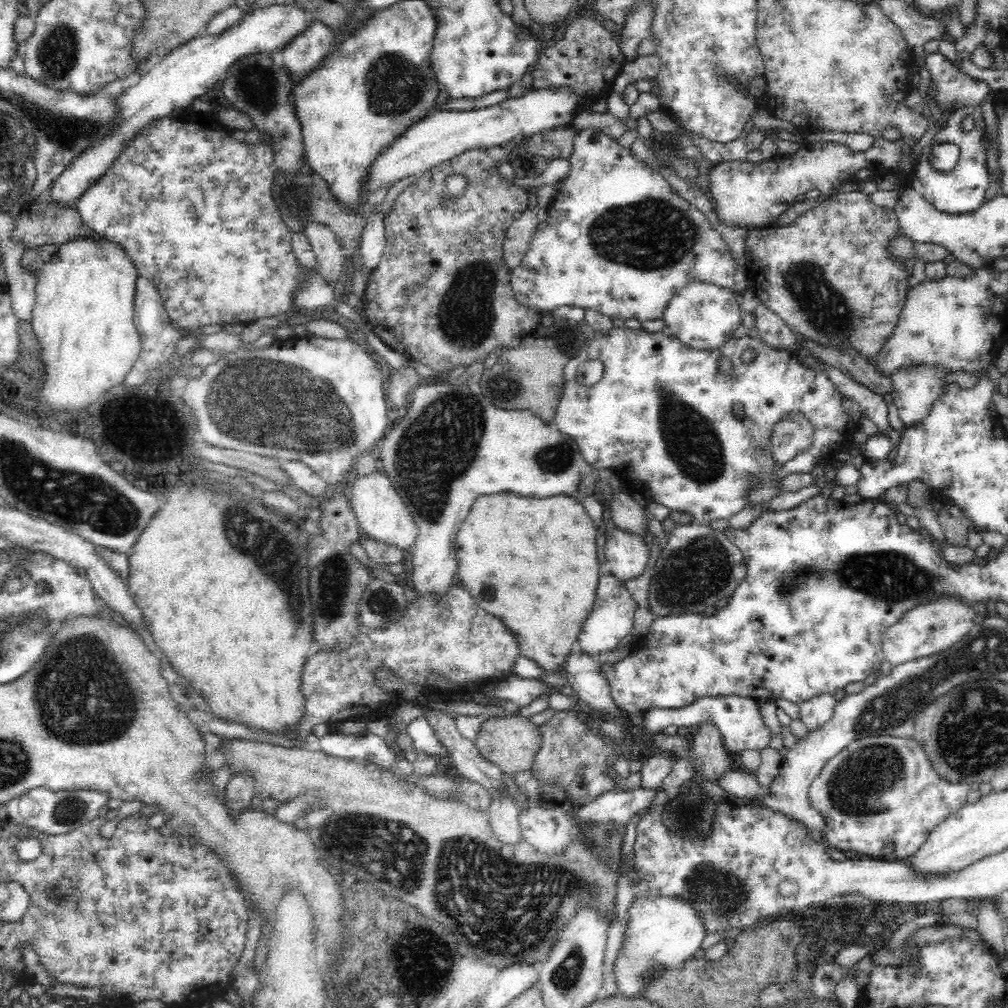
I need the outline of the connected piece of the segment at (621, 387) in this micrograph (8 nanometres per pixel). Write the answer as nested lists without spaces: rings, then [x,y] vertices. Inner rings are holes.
[[[627,327],[612,328],[608,331],[607,335],[598,334],[593,339],[587,339],[583,349],[566,363],[562,373],[564,386],[552,424],[560,434],[576,442],[582,459],[593,469],[611,468],[615,470],[622,480],[628,481],[628,484],[630,484],[634,491],[645,492],[653,502],[658,502],[658,504],[670,508],[671,511],[686,512],[686,514],[692,516],[692,523],[702,525],[709,525],[714,520],[728,520],[734,514],[738,514],[748,502],[749,490],[753,489],[756,485],[760,485],[762,481],[782,480],[788,474],[794,474],[794,472],[808,474],[808,472],[812,472],[812,468],[816,465],[828,465],[834,461],[835,458],[833,455],[835,452],[843,448],[847,444],[847,439],[858,429],[858,424],[840,406],[840,400],[842,400],[843,396],[840,396],[834,390],[834,383],[830,380],[826,372],[816,372],[816,369],[806,368],[806,366],[802,366],[798,362],[796,356],[792,356],[792,352],[778,352],[778,349],[772,350],[764,342],[754,340],[754,338],[750,338],[748,335],[741,338],[732,337],[722,348],[718,348],[718,350],[694,350],[676,337],[668,337],[663,331],[647,332],[642,328],[639,330],[631,330]],[[746,349],[752,349],[757,353],[756,358],[748,363],[743,361],[742,352]],[[720,357],[728,357],[732,361],[732,370],[728,374],[724,374],[717,369],[717,360]],[[594,359],[600,359],[604,363],[604,374],[600,382],[594,383],[594,386],[584,387],[581,383],[576,382],[577,368],[585,362]],[[736,403],[740,403],[743,406],[745,415],[742,419],[737,419],[732,414],[731,406]],[[790,412],[800,412],[800,414],[804,414],[808,422],[811,422],[814,428],[813,440],[810,446],[806,450],[803,450],[804,452],[800,452],[798,456],[794,456],[794,459],[790,460],[786,465],[777,467],[773,460],[772,451],[770,451],[770,448],[772,448],[772,443],[769,442],[770,436],[772,436],[774,424],[780,422]]]

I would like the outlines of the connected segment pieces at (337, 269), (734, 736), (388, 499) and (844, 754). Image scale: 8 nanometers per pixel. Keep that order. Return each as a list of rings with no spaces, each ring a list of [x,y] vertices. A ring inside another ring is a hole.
[[[306,221],[302,232],[316,255],[319,274],[331,286],[344,275],[347,254],[328,225]]]
[[[729,695],[726,697],[705,696],[682,708],[653,708],[644,714],[644,729],[649,734],[662,734],[668,726],[691,728],[700,724],[714,724],[721,733],[725,748],[731,753],[742,750],[762,750],[768,748],[772,732],[764,724],[756,700],[749,697]]]
[[[378,467],[377,471],[363,477],[356,476],[349,488],[352,512],[356,516],[360,530],[370,532],[368,536],[384,545],[394,546],[408,552],[415,543],[418,529],[404,501],[392,486],[388,475]]]
[[[876,736],[866,737],[854,742],[851,742],[842,752],[834,755],[834,758],[830,758],[826,764],[819,771],[819,774],[815,776],[811,782],[809,789],[809,800],[812,807],[816,809],[824,819],[825,832],[824,841],[829,842],[834,848],[845,853],[853,852],[860,854],[868,854],[872,856],[872,859],[887,859],[891,856],[891,859],[895,860],[906,860],[909,856],[912,856],[917,850],[926,842],[928,835],[937,828],[937,826],[954,811],[960,810],[962,806],[967,804],[968,793],[971,792],[971,787],[966,784],[960,784],[958,782],[948,782],[943,779],[931,765],[929,758],[926,756],[925,750],[912,738],[910,737],[892,737],[892,736]],[[886,844],[894,844],[894,850],[891,854],[884,852],[884,846]]]

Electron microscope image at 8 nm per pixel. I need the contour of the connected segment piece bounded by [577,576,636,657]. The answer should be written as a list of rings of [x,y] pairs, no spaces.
[[[599,576],[597,597],[592,612],[584,621],[581,633],[577,636],[582,653],[592,657],[610,652],[622,642],[624,636],[633,632],[634,611],[636,608],[608,608],[608,598],[614,598],[616,580],[610,576]]]

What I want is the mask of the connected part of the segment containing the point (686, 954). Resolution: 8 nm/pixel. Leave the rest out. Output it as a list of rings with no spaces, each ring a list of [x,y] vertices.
[[[681,895],[638,897],[633,900],[627,913],[629,919],[614,962],[614,976],[619,994],[634,1000],[642,996],[642,986],[654,970],[675,968],[691,958],[707,933],[697,907],[692,902],[686,902]]]

